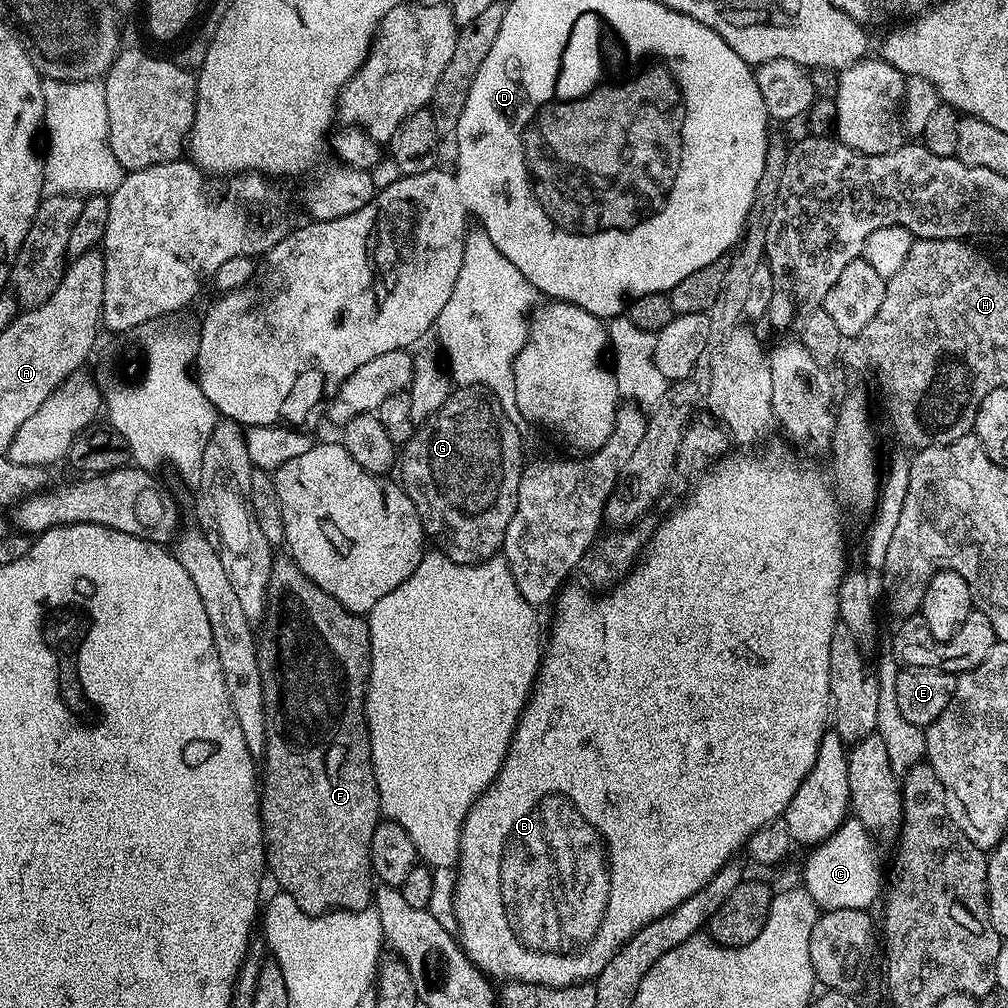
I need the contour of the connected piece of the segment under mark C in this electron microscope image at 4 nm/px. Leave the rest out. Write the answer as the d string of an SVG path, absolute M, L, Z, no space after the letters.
M855 818L845 819L843 824L838 826L838 830L829 838L824 841L822 844L815 845L815 848L811 851L813 852L808 861L804 864L804 880L802 880L802 886L807 889L808 893L814 898L816 904L824 910L868 910L873 906L872 903L879 901L882 896L882 888L880 892L880 852L876 849L877 841L874 839L871 832L868 831L868 828L862 823L861 820Z

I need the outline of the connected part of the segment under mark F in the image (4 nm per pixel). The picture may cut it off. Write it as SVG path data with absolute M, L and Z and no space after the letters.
M291 558L283 559L277 559L270 570L268 609L264 612L256 645L258 670L262 670L262 698L266 714L266 750L262 757L262 783L258 788L260 793L260 823L264 825L266 868L270 876L273 876L280 883L277 885L283 891L288 892L290 898L294 898L294 902L298 902L298 906L307 916L322 916L325 912L337 910L357 912L369 907L374 900L370 842L374 838L377 824L382 819L378 786L370 758L368 724L364 721L364 692L368 689L368 671L370 670L368 622L363 615L346 610L335 598L319 588L313 580L306 578L306 574L302 574L302 570Z

